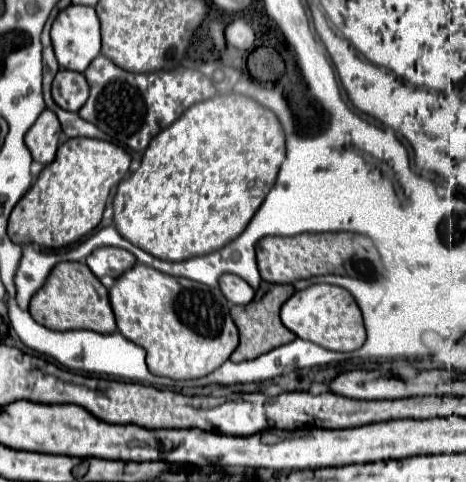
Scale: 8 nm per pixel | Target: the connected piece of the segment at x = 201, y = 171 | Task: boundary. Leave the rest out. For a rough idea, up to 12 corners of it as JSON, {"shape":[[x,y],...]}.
{"shape":[[243,94],[191,106],[119,182],[115,228],[161,260],[237,238],[285,158]]}

